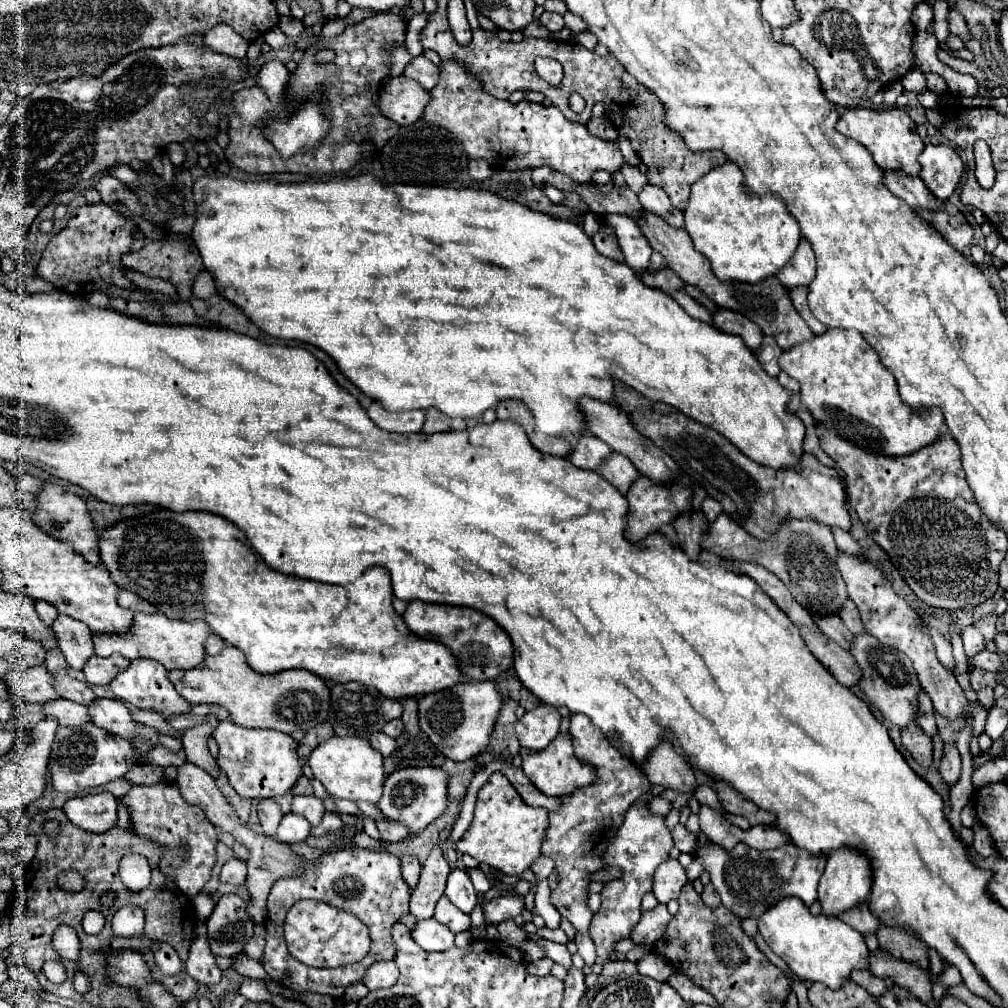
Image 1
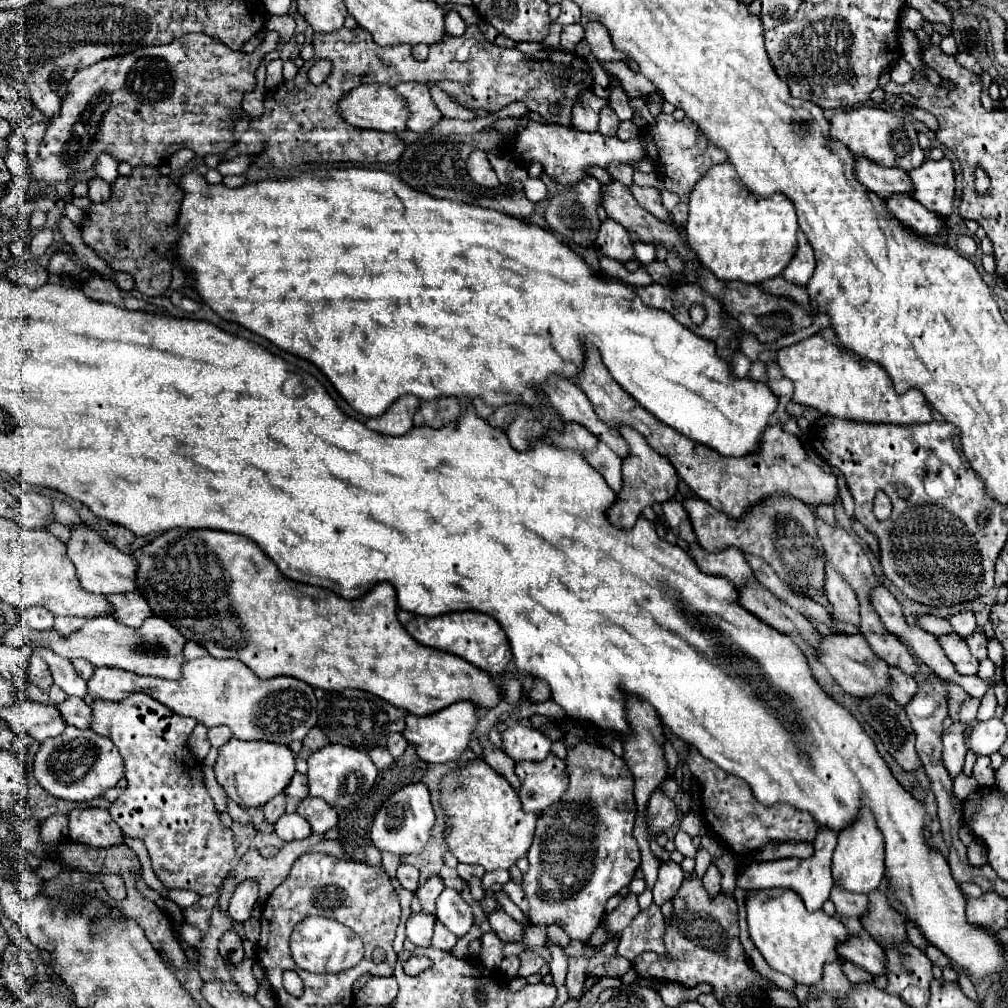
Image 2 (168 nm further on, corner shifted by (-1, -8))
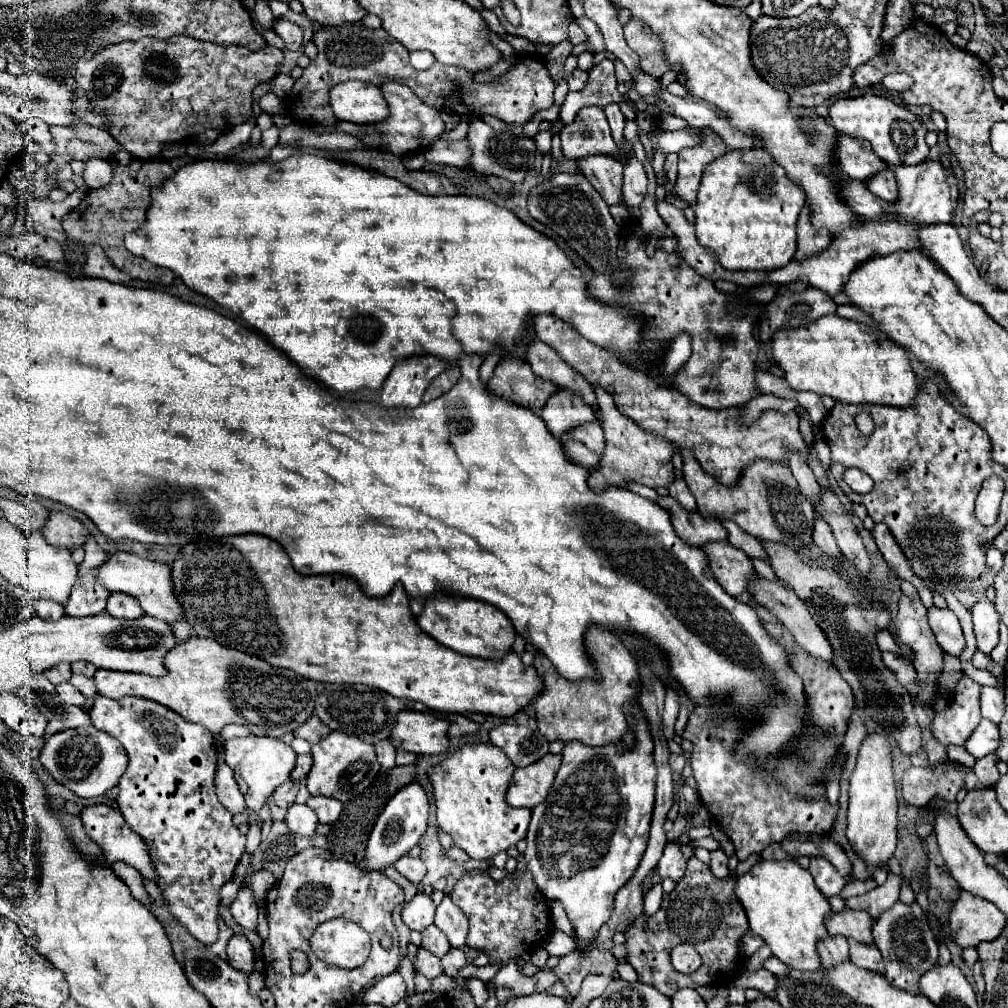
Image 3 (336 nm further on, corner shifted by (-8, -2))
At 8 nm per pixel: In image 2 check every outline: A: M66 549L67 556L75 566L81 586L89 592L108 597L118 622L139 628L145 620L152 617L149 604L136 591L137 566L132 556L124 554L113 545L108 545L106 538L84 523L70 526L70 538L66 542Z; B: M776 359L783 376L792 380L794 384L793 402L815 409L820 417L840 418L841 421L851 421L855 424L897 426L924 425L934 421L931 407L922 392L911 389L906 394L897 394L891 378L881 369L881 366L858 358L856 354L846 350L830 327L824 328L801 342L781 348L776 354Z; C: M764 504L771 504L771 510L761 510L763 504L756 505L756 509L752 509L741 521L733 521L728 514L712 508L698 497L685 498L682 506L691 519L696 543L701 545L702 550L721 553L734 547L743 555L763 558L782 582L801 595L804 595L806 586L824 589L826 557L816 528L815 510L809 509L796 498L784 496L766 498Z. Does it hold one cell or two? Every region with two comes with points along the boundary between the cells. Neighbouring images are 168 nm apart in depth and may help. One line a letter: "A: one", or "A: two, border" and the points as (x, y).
A: two, border (135, 591), (124, 591), (107, 596)
B: one
C: one

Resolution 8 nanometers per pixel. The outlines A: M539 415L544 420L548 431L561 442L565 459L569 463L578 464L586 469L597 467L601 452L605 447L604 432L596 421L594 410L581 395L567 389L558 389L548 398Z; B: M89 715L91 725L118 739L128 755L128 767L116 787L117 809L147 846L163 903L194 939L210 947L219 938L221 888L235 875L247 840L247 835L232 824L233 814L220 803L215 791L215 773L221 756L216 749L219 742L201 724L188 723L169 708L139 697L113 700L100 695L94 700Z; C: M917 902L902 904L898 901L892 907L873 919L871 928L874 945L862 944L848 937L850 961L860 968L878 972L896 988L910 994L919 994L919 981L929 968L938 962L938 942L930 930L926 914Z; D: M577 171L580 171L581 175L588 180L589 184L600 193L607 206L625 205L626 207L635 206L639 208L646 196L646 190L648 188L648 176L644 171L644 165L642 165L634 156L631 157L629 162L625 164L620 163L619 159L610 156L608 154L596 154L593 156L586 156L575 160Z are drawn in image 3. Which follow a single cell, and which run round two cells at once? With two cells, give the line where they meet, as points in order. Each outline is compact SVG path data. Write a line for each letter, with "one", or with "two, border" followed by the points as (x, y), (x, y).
A: two, border (595, 421), (580, 423), (568, 428), (559, 438)
B: one
C: two, border (874, 944), (884, 964), (883, 975)
D: two, border (624, 164), (620, 181), (620, 199), (624, 204)

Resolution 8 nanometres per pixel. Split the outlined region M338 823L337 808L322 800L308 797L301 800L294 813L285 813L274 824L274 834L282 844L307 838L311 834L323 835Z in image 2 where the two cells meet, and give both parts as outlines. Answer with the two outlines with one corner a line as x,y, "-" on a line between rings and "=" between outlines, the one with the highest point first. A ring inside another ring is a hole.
308,797
297,805
297,814
305,818
311,825
312,834
323,835
338,823
337,808
322,800
322,798
=
297,811
283,814
274,824
274,828
274,834
280,838
282,844
304,839
312,834
311,825

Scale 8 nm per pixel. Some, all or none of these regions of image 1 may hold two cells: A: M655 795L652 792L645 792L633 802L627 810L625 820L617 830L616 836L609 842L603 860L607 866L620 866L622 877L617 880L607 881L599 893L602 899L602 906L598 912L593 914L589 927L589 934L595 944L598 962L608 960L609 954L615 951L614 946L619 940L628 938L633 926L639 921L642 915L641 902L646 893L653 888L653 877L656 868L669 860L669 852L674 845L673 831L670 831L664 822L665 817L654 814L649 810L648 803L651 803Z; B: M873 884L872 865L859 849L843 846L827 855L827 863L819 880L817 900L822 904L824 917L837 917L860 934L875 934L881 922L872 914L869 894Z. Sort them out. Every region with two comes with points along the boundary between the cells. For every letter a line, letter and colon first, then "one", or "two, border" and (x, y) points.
A: one
B: two, border (867, 900), (844, 910), (837, 917)

